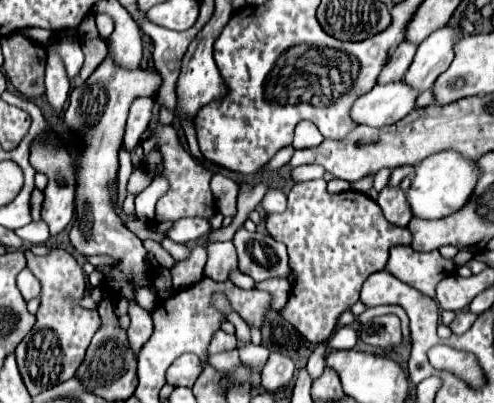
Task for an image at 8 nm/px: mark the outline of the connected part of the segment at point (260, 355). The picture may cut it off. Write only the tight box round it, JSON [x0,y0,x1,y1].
[239,344,269,372]

